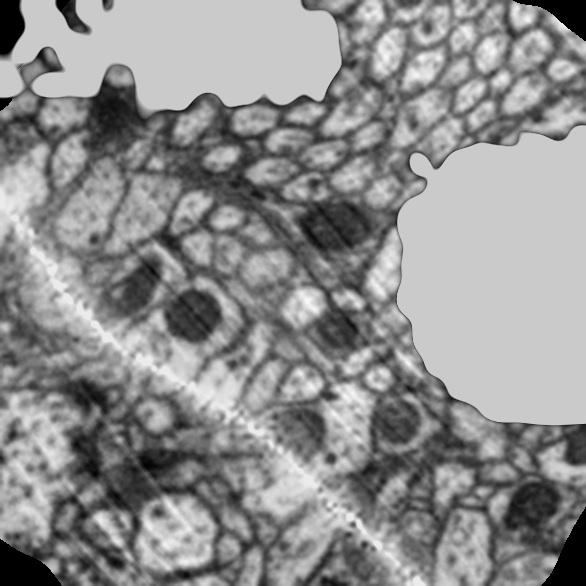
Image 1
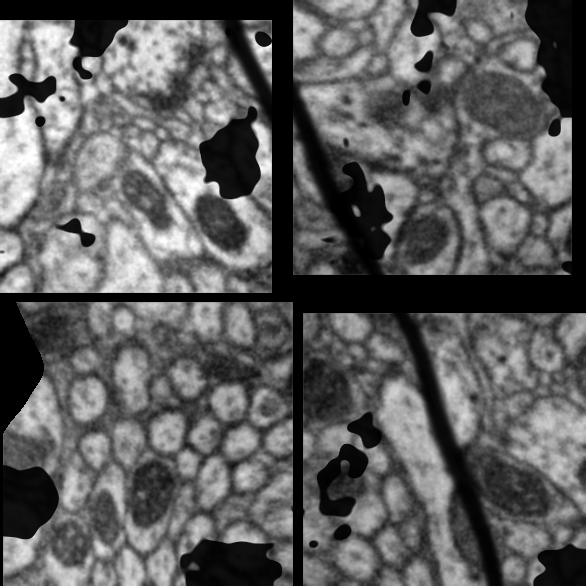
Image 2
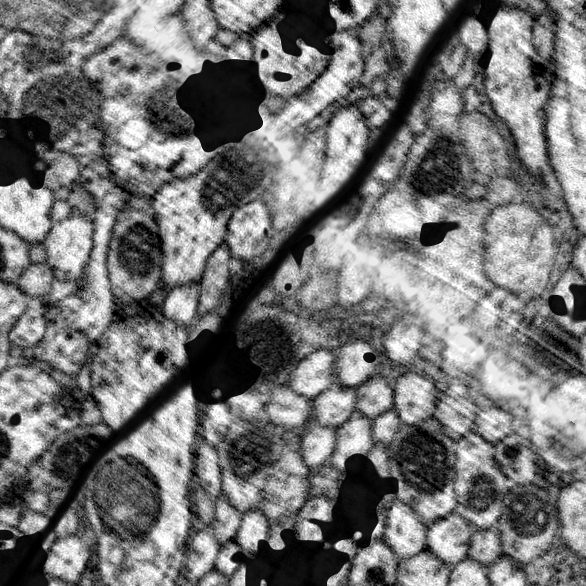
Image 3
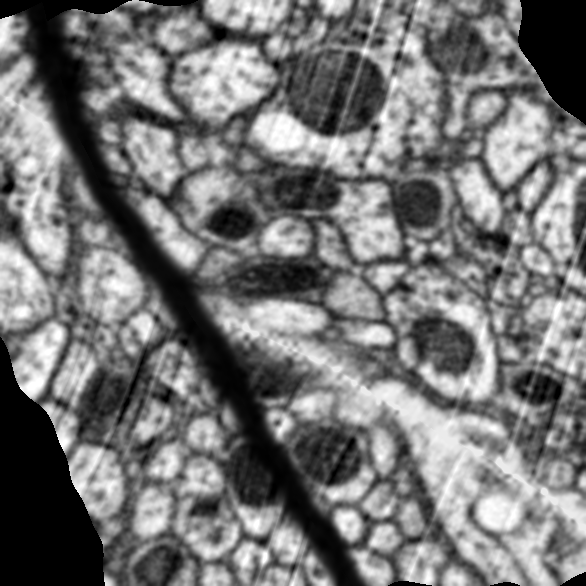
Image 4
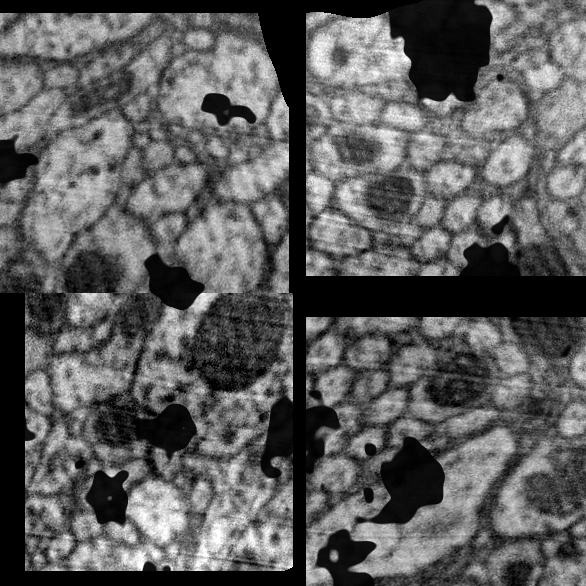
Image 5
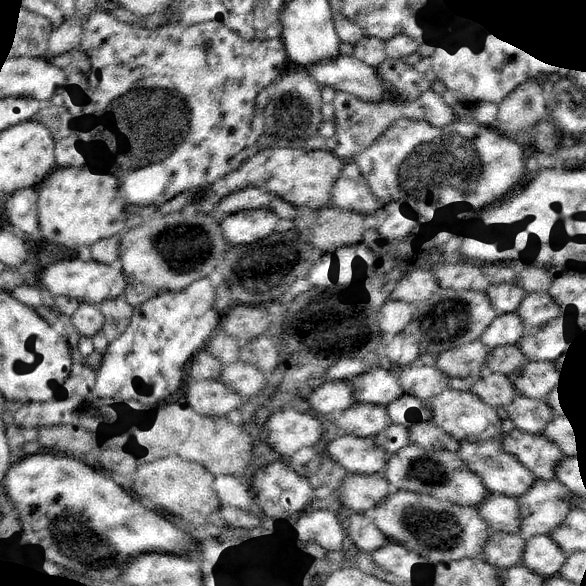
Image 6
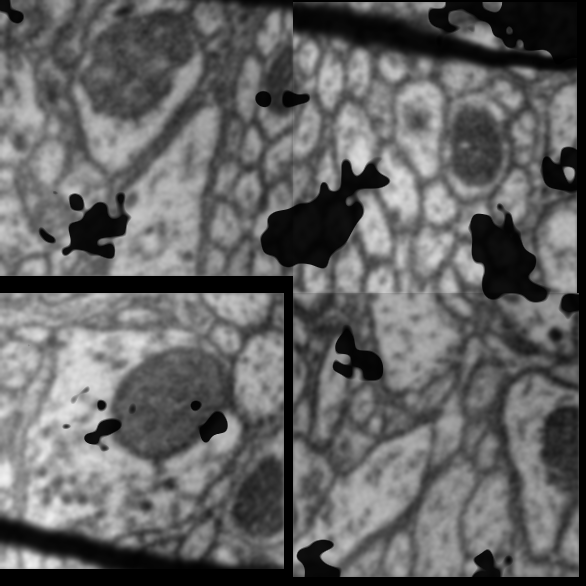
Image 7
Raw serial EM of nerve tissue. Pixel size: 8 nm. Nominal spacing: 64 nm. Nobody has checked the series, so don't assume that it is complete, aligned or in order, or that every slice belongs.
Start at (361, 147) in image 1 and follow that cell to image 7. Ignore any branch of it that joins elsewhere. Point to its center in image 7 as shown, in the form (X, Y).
(330, 75)

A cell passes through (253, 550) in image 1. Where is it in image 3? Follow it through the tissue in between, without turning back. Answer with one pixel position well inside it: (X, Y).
(199, 21)

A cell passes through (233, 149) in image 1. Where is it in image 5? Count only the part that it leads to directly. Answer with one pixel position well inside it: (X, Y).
(507, 165)

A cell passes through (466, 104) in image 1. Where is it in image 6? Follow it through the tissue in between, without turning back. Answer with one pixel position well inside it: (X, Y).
(504, 328)

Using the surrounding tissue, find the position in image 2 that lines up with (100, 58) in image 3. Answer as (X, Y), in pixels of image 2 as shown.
(460, 61)

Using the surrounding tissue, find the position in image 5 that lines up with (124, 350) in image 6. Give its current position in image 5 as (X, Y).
(112, 151)

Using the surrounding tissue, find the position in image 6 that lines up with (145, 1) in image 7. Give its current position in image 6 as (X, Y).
(389, 161)

